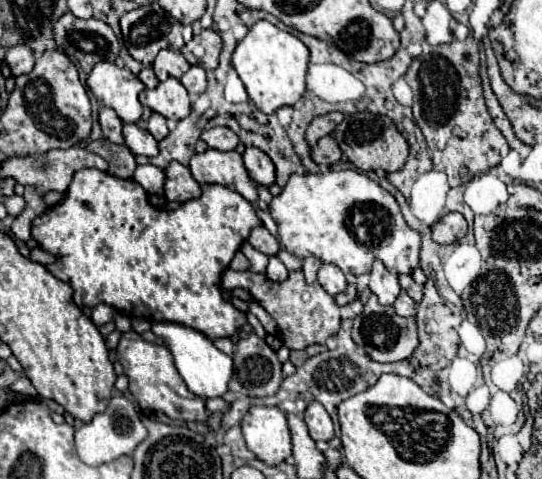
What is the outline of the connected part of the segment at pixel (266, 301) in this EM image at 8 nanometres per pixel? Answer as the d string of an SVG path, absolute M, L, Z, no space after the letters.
M226 268L222 274L224 288L244 288L250 292L252 300L258 302L278 324L282 342L290 350L304 350L312 344L324 344L326 338L334 336L340 328L340 308L334 298L322 290L318 282L306 284L302 272L292 272L284 282L270 282L264 274L254 274L250 270L236 272Z

